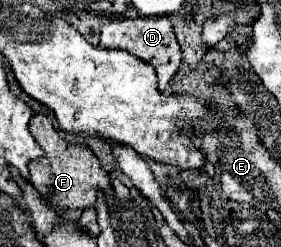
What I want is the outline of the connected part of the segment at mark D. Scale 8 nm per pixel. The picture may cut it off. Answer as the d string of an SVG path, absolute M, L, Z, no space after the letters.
M137 17L137 19L113 19L101 29L101 47L103 49L123 49L137 59L149 63L157 73L157 89L163 93L167 83L179 71L181 49L173 31L173 25L167 17Z

